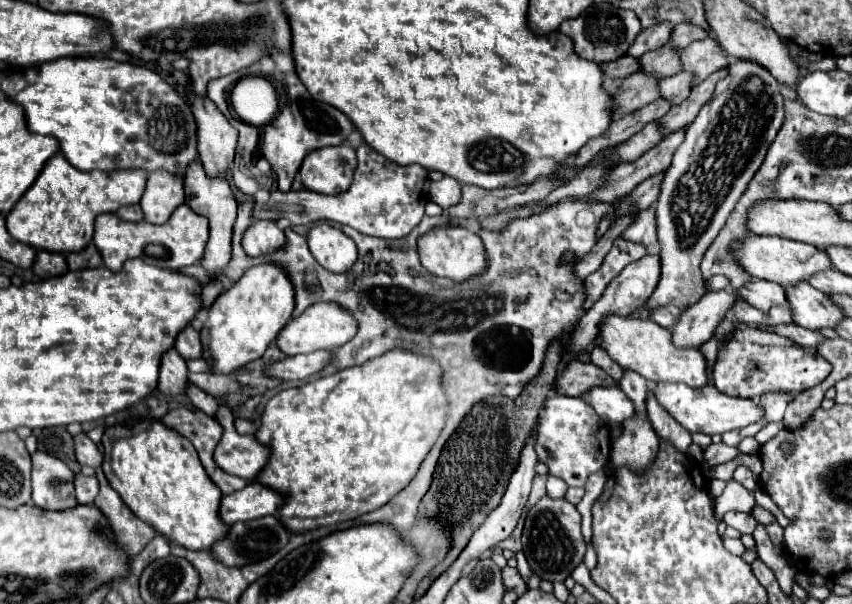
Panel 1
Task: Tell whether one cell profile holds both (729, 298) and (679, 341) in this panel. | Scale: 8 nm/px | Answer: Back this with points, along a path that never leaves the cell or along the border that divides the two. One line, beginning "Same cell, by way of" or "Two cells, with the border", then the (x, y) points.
Same cell, by way of (698, 320), (690, 336)

